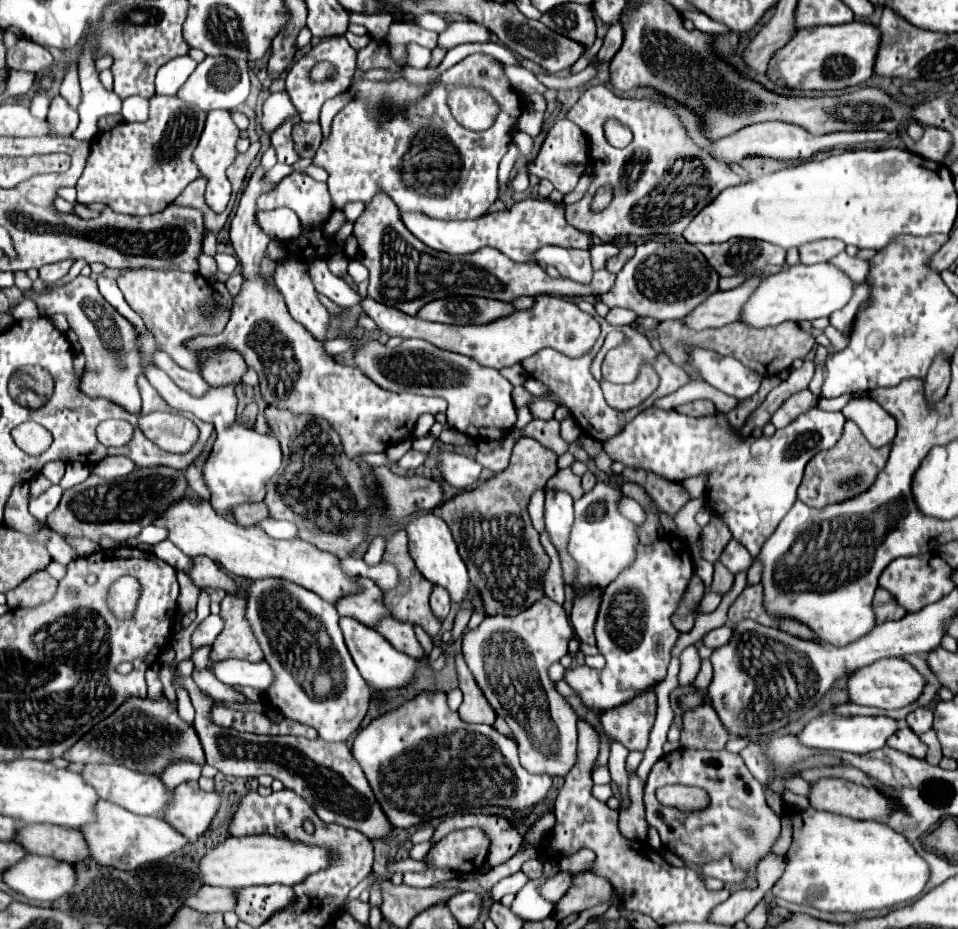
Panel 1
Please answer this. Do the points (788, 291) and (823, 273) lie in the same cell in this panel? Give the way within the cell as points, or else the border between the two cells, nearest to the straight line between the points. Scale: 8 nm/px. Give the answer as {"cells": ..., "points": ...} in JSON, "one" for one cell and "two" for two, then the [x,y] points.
{"cells":"one","points":[[808,291]]}

